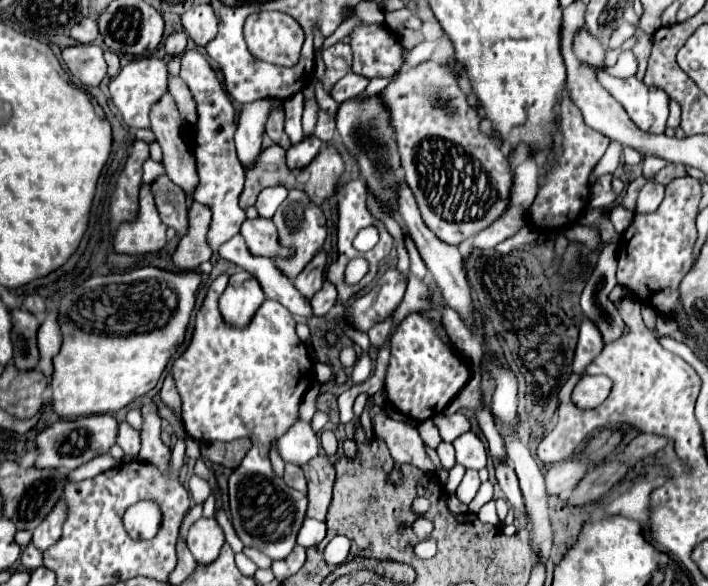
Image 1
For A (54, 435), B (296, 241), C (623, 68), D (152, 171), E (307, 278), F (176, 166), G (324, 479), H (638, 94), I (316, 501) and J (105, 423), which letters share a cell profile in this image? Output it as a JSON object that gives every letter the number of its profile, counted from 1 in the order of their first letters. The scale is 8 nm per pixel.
{"A":1,"B":2,"C":3,"D":4,"E":5,"F":6,"G":7,"H":8,"I":7,"J":1}

